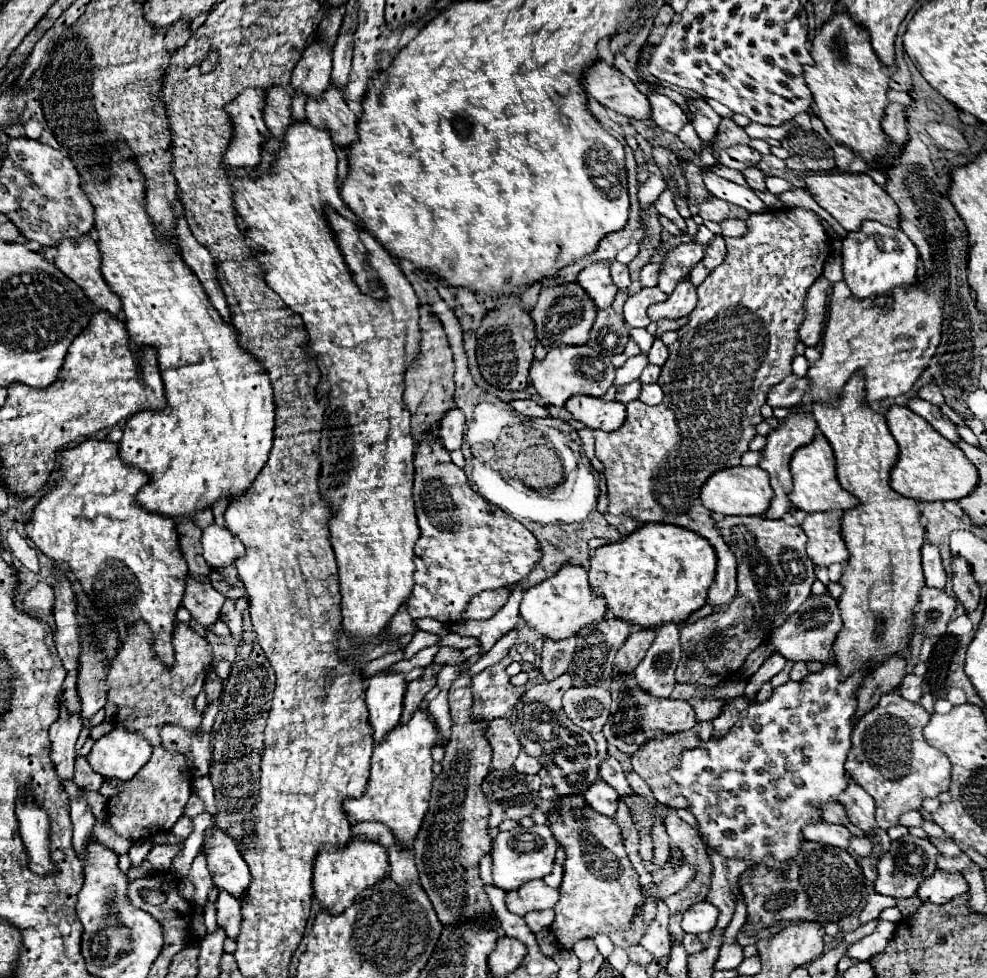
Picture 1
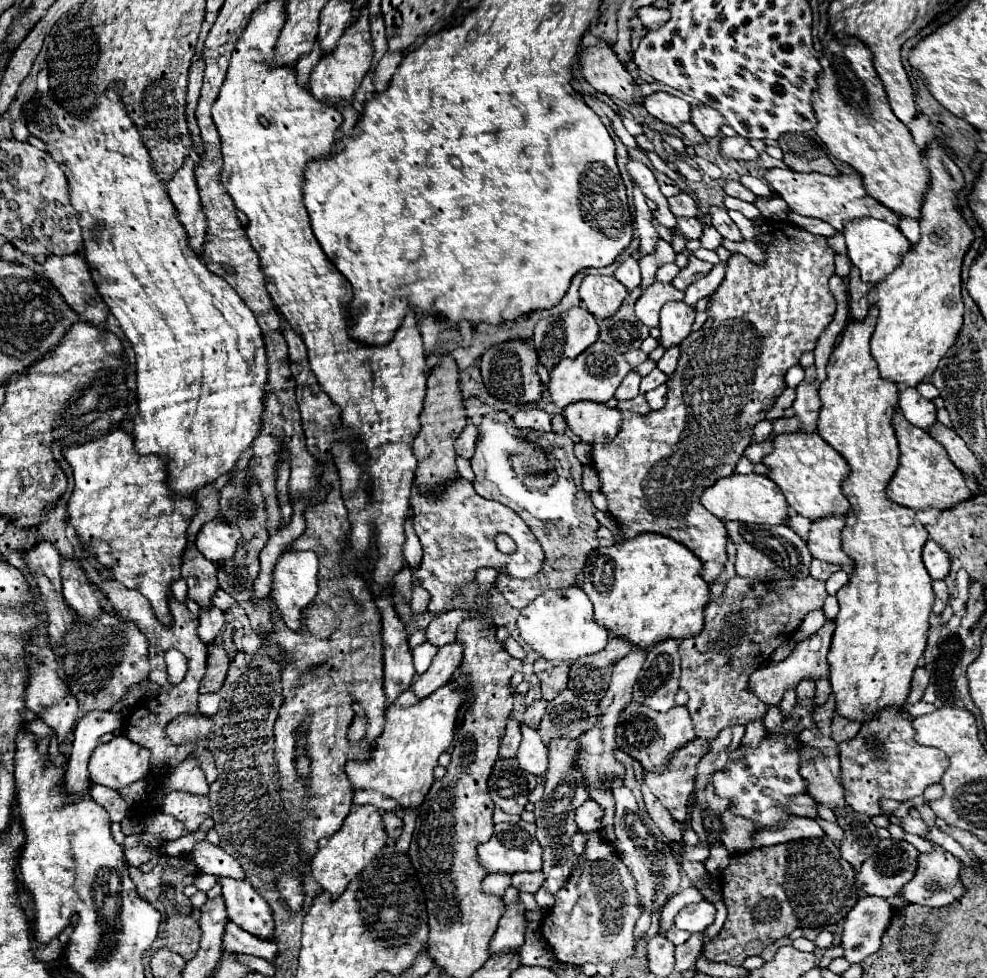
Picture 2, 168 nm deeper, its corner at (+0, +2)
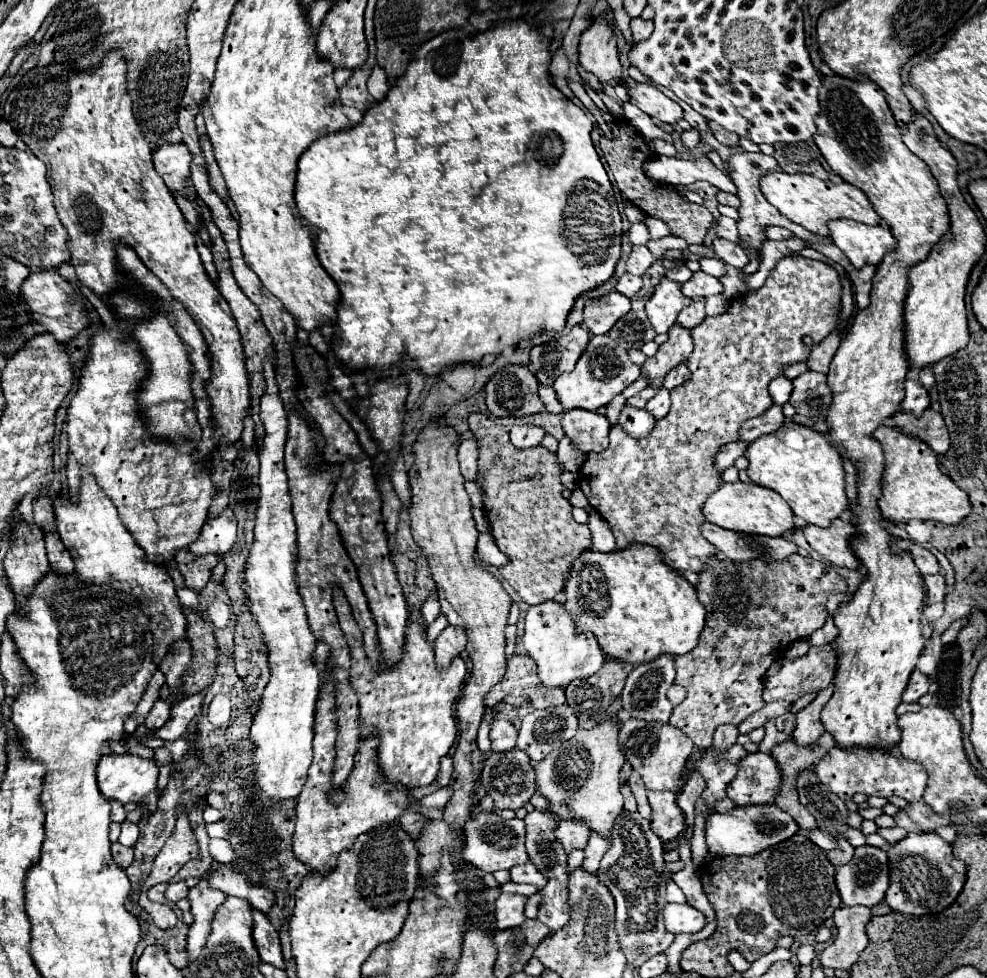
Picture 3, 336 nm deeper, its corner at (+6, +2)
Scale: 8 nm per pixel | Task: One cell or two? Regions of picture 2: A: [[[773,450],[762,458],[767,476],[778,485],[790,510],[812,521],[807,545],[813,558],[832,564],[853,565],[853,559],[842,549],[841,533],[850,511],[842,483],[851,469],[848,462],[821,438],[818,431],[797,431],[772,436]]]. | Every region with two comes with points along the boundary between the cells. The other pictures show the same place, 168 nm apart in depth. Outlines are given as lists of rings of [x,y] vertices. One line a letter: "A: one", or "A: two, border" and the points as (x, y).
A: two, border (845, 518), (839, 515), (830, 515), (812, 521)

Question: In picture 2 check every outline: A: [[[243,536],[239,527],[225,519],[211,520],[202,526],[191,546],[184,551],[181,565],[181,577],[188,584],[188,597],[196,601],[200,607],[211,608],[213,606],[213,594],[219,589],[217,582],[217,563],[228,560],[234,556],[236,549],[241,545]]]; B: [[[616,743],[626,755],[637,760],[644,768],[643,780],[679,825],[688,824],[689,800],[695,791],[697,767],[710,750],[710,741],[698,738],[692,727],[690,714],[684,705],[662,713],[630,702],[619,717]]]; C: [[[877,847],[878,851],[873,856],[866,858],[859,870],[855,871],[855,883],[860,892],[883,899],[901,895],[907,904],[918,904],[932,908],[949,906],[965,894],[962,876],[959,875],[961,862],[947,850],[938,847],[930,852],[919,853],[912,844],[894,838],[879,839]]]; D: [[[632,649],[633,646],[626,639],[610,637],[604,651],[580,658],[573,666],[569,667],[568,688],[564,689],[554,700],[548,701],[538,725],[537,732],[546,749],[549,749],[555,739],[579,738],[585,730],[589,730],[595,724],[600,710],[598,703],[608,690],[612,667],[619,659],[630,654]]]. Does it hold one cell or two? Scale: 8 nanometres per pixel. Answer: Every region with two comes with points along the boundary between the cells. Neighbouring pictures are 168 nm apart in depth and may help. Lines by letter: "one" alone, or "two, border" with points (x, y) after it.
A: two, border (191, 545), (204, 556), (216, 563)
B: two, border (696, 737), (680, 747), (669, 758), (664, 770), (660, 772), (645, 771)
C: two, border (919, 853), (916, 860), (916, 869), (911, 878), (901, 888), (901, 894)
D: two, border (567, 688), (579, 697), (592, 700), (597, 704)

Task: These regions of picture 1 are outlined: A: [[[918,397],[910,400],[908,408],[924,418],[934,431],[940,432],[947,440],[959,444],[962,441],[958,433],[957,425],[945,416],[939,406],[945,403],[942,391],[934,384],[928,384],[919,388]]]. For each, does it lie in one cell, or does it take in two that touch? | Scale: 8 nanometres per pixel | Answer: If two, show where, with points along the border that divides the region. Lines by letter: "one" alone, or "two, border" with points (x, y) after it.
A: two, border (918, 397), (928, 401), (938, 407)

